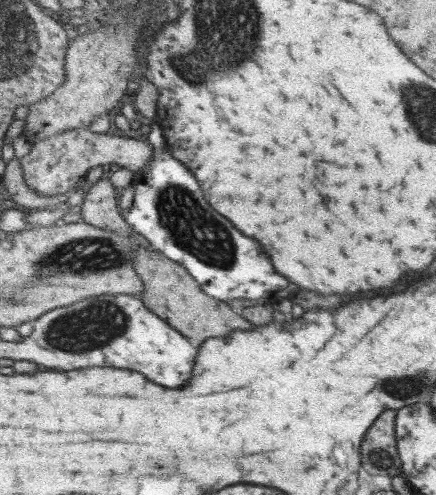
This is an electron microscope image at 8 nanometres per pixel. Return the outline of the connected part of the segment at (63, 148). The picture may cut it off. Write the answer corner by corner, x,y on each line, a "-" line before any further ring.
71,129
33,144
30,153
21,159
25,178
36,193
48,197
68,195
74,185
88,175
90,169
106,163
116,163
122,168
132,169
135,173
143,171
146,165
154,160
155,147
147,139
134,136
113,136
98,133
94,129

